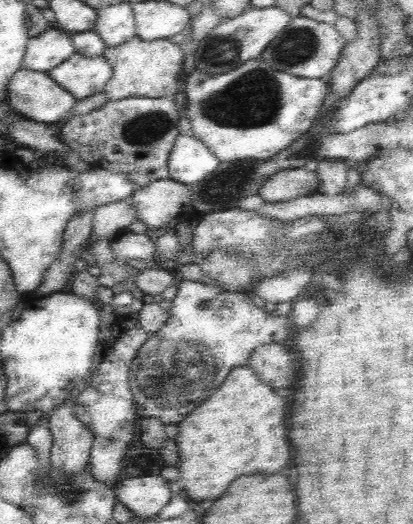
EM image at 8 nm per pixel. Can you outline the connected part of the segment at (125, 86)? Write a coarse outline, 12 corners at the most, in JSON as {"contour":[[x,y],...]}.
{"contour":[[136,35],[106,48],[110,100],[174,95],[180,44]]}

